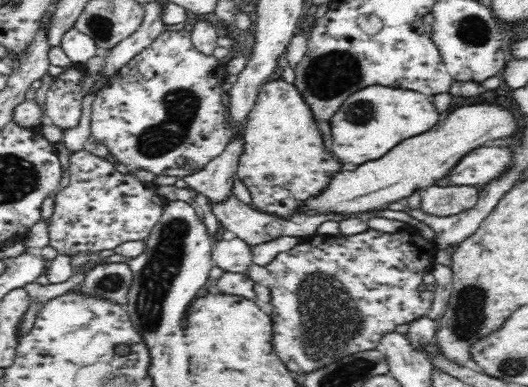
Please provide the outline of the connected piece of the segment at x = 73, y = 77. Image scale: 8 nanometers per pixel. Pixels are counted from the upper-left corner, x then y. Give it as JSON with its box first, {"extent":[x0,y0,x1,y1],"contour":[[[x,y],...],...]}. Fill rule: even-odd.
{"extent":[43,63,86,132],"contour":[[[73,63],[64,74],[55,78],[43,106],[48,124],[62,132],[79,126],[83,102],[81,87],[86,84],[86,78],[81,66]]]}

